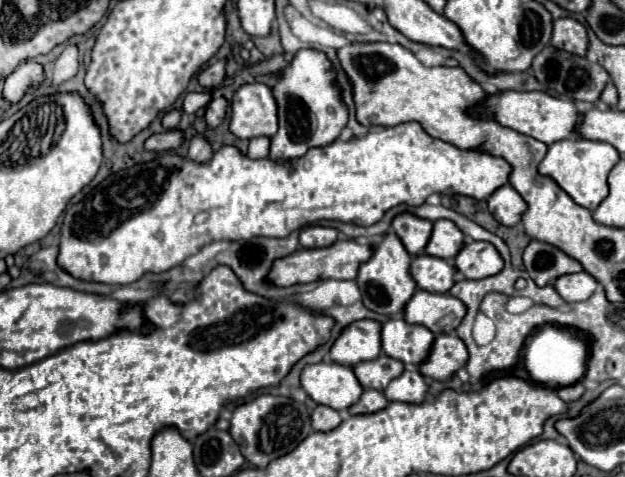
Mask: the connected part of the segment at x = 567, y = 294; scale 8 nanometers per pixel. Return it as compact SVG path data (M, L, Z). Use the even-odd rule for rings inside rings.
M583 270L577 274L559 276L553 286L565 302L579 302L579 300L587 300L593 294L593 290L597 288L597 280Z

